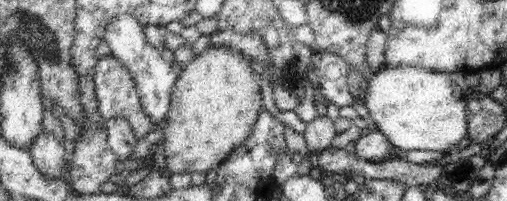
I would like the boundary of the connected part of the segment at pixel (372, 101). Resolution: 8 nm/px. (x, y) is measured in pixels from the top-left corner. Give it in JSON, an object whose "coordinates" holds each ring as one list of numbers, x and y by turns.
{"coordinates":[[414,66,383,67,364,83,362,93,369,112,369,122,376,124,377,130,401,153,407,150,444,152,459,143,467,134,466,102,476,95,472,86,465,81,464,73,435,72]]}

